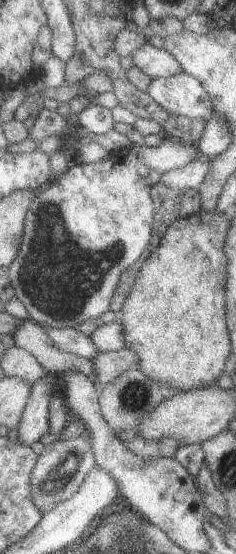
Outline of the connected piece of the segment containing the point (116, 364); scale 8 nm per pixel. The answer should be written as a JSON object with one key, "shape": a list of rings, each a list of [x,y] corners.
{"shape":[[[128,346],[122,347],[116,352],[98,353],[92,360],[92,370],[94,374],[94,384],[100,390],[106,383],[110,383],[122,372],[138,369],[138,356],[134,350]]]}

